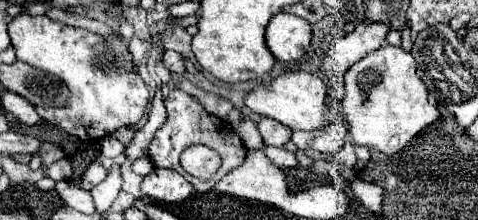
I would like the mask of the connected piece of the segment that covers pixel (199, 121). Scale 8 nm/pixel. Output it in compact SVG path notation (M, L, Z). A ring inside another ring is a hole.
M175 88L169 93L167 98L164 98L164 106L168 113L168 120L166 120L166 124L162 128L156 130L156 134L154 134L154 138L152 138L150 146L148 146L150 160L154 162L156 168L172 168L172 170L180 172L182 176L188 178L188 182L192 184L192 188L196 192L204 193L212 190L214 184L222 176L226 176L232 168L236 168L236 166L240 166L244 162L244 158L246 158L246 146L242 144L240 136L230 128L230 124L226 120L220 120L220 118L208 114L192 96L188 96L184 91ZM192 144L206 144L206 146L214 148L218 154L222 154L224 162L222 162L222 166L220 166L220 170L216 172L214 178L210 178L210 180L196 180L194 176L190 176L188 172L184 172L184 168L180 166L180 162L178 162L180 154L188 146L192 146Z

